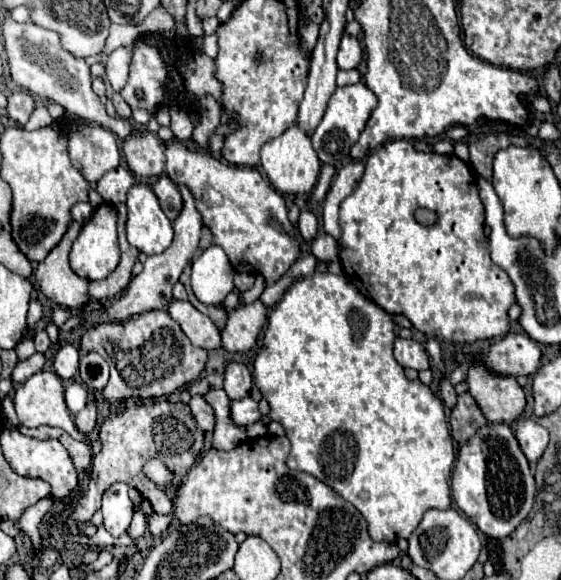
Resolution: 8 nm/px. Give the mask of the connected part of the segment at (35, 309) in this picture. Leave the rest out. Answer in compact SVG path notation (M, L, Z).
M36 298L36 300L30 302L30 310L28 310L28 326L30 326L30 330L36 326L40 316L42 316L42 302Z

